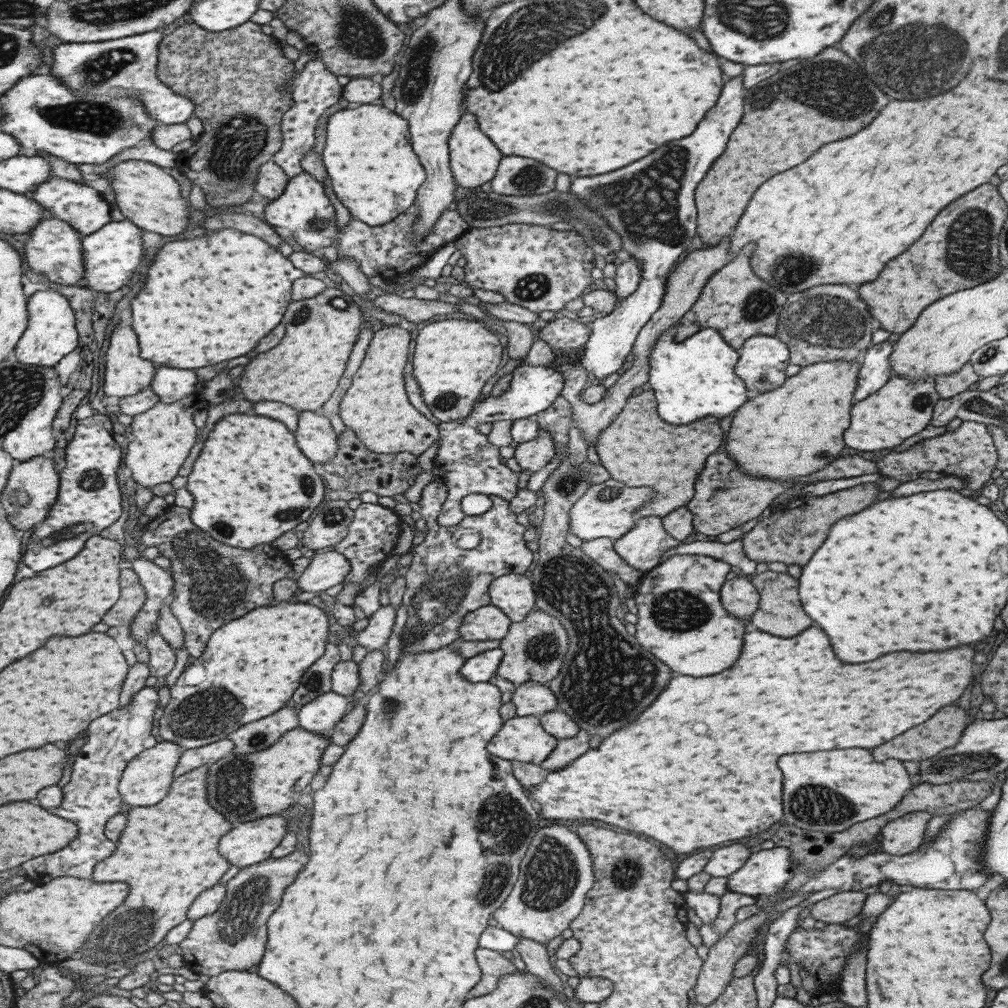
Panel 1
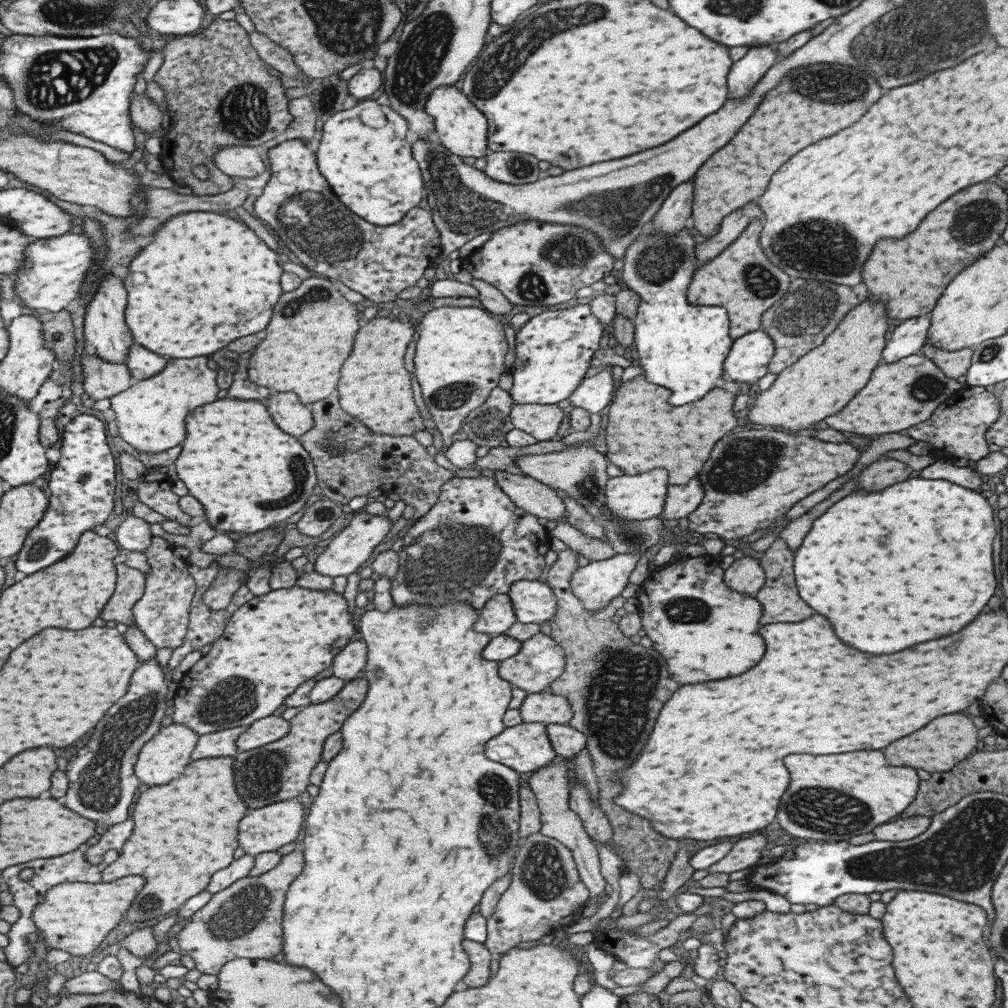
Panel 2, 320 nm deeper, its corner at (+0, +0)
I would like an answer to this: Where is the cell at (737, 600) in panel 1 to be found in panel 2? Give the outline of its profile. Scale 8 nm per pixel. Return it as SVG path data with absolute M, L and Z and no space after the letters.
M742 555L722 571L722 580L727 588L753 597L764 584L764 570L757 559Z

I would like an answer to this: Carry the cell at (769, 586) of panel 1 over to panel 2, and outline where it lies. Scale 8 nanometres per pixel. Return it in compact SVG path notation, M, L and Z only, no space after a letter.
M775 539L763 551L763 556L758 560L764 570L764 584L753 596L757 602L763 606L761 614L761 624L773 624L773 622L797 622L803 618L809 618L813 610L803 604L795 592L793 584L793 574L791 574L791 564L793 564L793 552L785 544L783 539Z

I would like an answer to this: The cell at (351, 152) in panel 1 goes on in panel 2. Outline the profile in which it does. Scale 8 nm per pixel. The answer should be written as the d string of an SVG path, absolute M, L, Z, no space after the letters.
M368 99L333 114L325 124L317 152L321 174L353 214L374 226L392 226L421 200L421 172L411 158L405 132L408 132L408 125L397 112Z

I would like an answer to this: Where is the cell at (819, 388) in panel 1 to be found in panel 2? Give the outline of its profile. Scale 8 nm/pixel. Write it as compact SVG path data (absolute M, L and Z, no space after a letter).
M863 300L846 312L820 345L781 370L771 386L747 407L747 427L777 429L784 433L814 429L819 420L839 412L865 386L881 360L887 334L885 306Z

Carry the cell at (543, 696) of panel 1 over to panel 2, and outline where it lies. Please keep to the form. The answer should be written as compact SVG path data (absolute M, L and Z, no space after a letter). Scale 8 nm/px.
M546 691L526 693L518 706L523 723L544 723L567 725L571 719L571 708L567 699Z

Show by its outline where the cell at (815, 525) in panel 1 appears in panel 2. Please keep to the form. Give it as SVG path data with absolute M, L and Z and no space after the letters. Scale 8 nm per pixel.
M877 460L875 464L869 464L859 474L859 486L865 488L865 492L887 488L889 484L907 480L911 476L911 468L897 462L897 460Z

